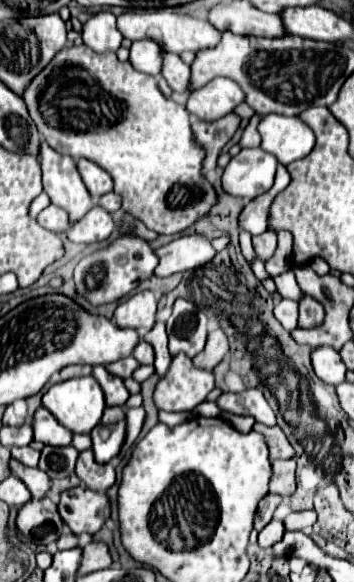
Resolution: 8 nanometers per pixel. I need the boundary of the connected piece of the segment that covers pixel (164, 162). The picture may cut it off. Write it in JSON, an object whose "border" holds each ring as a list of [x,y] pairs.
{"border":[[[85,44],[63,48],[27,84],[21,98],[45,142],[55,152],[71,158],[87,158],[109,172],[113,178],[113,192],[123,200],[121,208],[141,220],[149,230],[157,234],[181,232],[215,206],[215,190],[207,178],[201,176],[205,152],[193,140],[189,112],[185,106],[165,98],[153,76],[135,70],[131,62],[119,62],[117,54],[93,54]]]}

